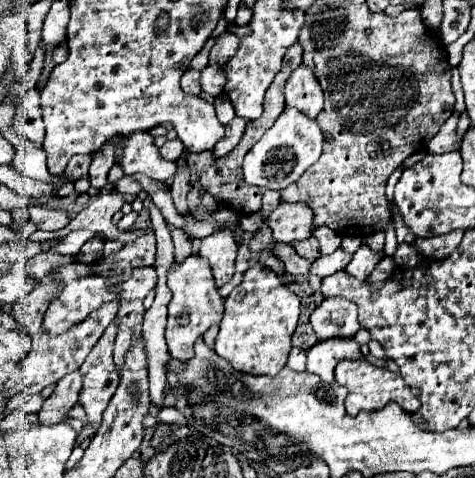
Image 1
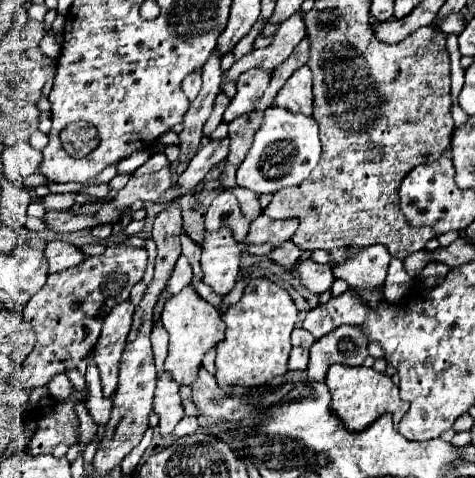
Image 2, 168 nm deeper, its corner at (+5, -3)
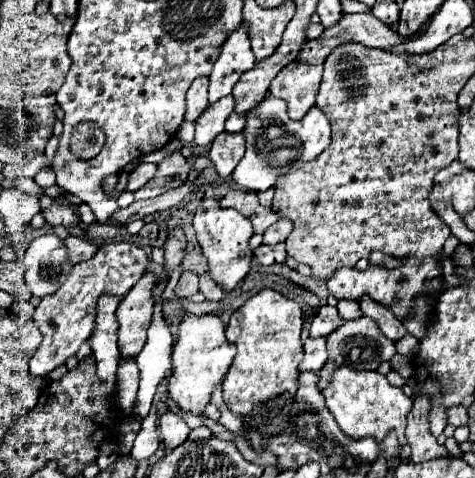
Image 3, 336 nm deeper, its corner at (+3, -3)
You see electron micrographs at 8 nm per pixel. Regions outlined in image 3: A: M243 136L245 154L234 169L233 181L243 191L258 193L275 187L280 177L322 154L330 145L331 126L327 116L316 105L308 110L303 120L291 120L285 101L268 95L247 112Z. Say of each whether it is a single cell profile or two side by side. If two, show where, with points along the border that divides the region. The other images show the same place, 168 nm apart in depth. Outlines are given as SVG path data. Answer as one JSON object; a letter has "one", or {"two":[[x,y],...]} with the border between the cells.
{"A":"one"}

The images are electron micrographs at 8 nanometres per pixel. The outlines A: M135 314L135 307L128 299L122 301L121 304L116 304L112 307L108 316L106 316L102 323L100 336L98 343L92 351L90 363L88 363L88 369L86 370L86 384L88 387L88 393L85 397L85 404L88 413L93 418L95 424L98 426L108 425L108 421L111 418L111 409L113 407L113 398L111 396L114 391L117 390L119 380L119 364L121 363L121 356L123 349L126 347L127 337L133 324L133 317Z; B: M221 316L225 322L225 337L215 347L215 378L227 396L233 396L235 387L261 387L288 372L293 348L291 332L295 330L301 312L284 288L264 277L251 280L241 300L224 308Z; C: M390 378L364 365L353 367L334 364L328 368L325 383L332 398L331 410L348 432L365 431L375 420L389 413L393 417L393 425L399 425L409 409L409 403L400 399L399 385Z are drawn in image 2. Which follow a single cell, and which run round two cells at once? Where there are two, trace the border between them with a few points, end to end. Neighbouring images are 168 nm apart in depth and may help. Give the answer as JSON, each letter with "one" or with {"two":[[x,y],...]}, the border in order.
{"A":{"two":[[91,361],[98,369],[102,393],[106,397],[110,397]]},"B":"one","C":"one"}

